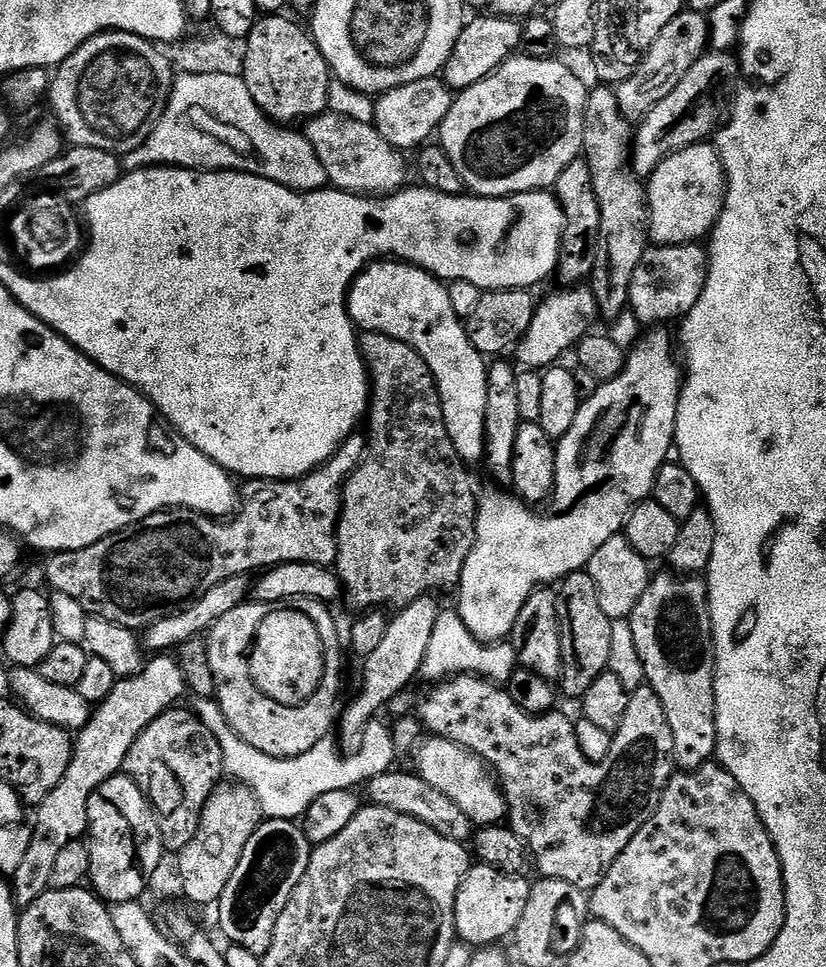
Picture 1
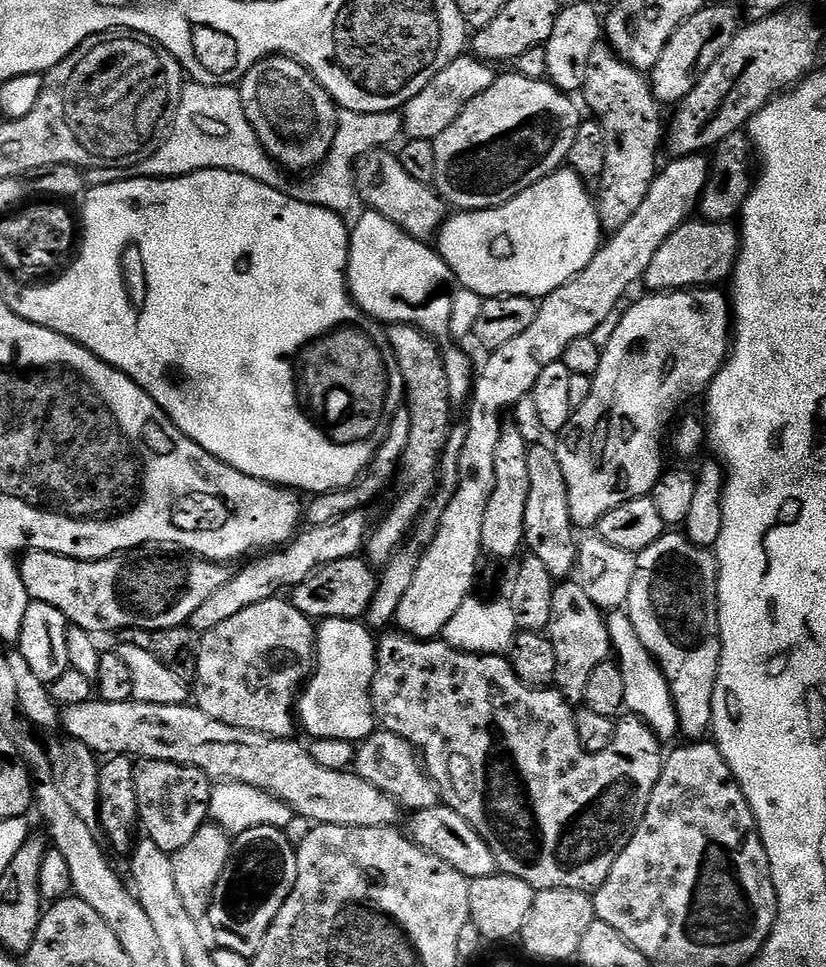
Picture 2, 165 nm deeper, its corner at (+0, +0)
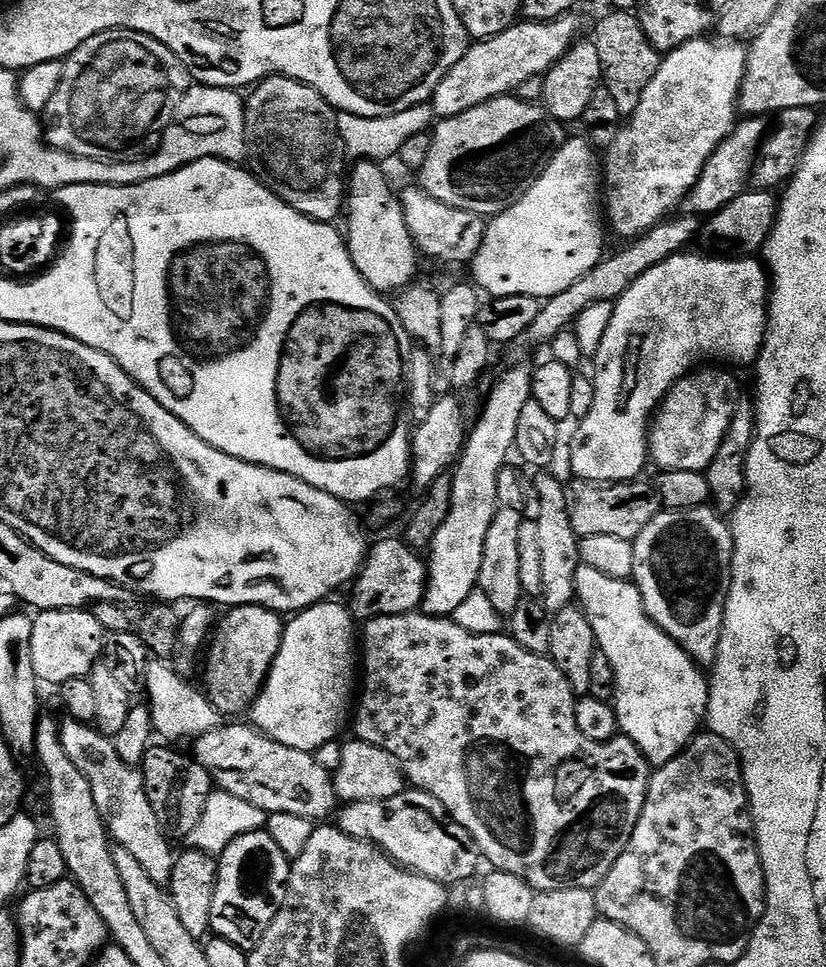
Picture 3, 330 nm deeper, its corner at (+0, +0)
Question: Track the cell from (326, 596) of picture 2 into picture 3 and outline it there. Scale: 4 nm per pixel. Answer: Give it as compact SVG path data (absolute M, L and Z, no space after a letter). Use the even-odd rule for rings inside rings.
M380 540L377 544L375 541L369 547L368 559L350 588L350 611L357 621L415 612L423 605L428 585L425 557L411 544L400 540Z

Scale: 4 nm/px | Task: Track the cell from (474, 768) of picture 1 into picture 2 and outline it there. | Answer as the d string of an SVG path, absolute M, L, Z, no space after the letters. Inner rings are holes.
M377 730L368 739L359 741L357 748L360 749L356 752L355 772L394 797L397 804L408 810L437 807L438 789L436 785L425 772L416 749L411 744L407 744L398 734Z

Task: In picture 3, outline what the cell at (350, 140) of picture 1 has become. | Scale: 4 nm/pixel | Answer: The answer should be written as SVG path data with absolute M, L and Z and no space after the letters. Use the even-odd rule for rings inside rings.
M415 187L408 188L405 192L401 191L399 197L400 204L404 207L406 226L417 249L425 257L433 256L444 264L471 265L482 246L486 227L485 217L470 210L458 210L454 206L446 206L438 202L438 198L430 198L430 194L426 194L423 187Z

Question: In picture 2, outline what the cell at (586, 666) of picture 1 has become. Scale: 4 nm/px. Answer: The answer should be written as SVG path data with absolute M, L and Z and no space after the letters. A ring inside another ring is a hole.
M557 583L546 635L554 646L556 659L554 686L568 699L569 705L579 705L584 699L586 682L590 679L590 673L602 661L609 659L613 651L605 613L594 602L590 602L590 597L586 595L586 590L582 590L580 584Z

